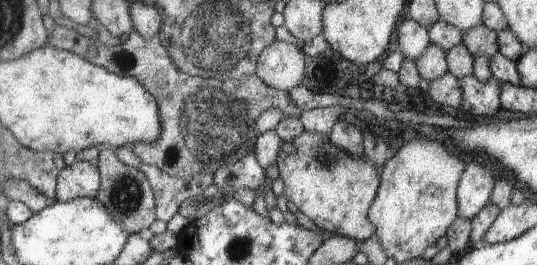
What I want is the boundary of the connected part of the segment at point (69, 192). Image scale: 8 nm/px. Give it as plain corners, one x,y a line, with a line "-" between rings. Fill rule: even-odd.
75,161
58,176
56,201
67,202
79,197
95,198
101,190
101,172
89,161

